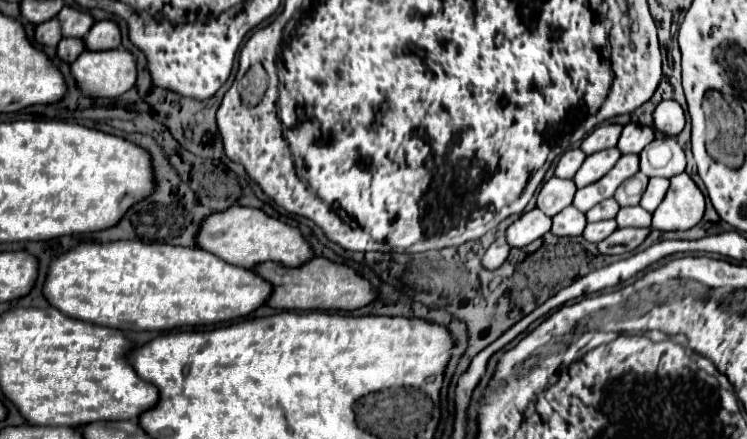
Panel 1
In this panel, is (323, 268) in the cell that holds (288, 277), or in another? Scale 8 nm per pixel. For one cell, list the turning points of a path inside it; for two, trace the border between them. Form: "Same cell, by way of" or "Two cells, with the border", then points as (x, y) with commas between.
Same cell, by way of (305, 280)

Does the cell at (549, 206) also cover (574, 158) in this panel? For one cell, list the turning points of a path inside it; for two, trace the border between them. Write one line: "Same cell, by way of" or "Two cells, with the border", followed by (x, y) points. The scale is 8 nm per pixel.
Two cells, with the border (554, 176), (561, 177), (562, 179), (573, 179)

